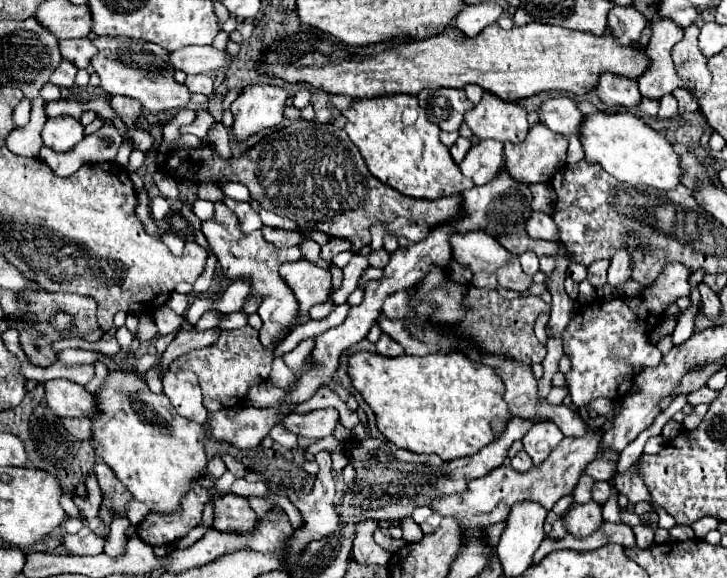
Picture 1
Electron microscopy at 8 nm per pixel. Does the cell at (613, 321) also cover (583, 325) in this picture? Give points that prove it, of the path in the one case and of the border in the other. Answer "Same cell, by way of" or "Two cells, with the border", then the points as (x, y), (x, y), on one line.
Same cell, by way of (599, 330)

